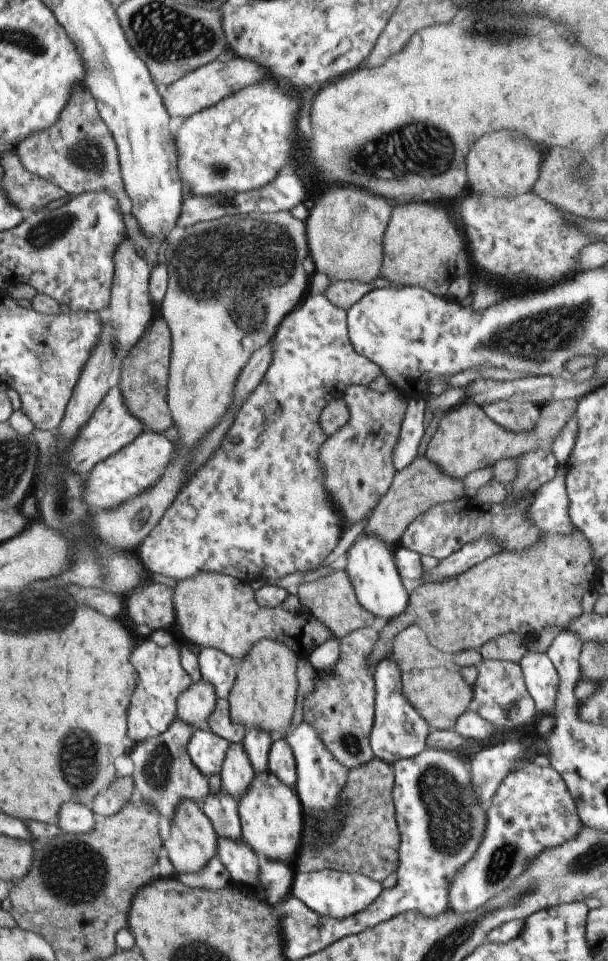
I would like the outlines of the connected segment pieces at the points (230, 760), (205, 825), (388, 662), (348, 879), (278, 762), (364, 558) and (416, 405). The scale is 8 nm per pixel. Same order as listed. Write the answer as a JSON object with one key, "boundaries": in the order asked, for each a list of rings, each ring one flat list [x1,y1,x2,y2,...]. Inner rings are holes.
{"boundaries":[[[242,742,229,744,226,758,220,776,222,777,222,786,226,794,230,794,238,803,240,796,244,796,244,792,248,792,250,784,252,784,253,768,244,752]],[[182,800,176,806,176,812,174,812,169,826,170,834,164,841,163,846,168,852,167,856,174,865,176,874,200,872,208,864,209,859,217,856,218,835,212,821,202,812,199,803,194,802,194,800]],[[391,655,378,662,373,674,376,690,375,721,370,733,370,746,376,759,390,765,420,754,428,747,426,738,432,730,402,694,401,673,398,661]],[[324,869,314,872,297,872,292,881,291,894,302,900,310,910,318,916,332,916,336,920,350,918,362,912,380,896,382,884,370,880,362,874,340,871,339,869]],[[286,738,274,741,268,755,268,769,288,788,295,788,297,774,294,754]],[[362,532,360,536,348,548,346,554,345,572,349,576,354,588,356,598,360,606,375,617,392,620,400,616,408,606,409,594,403,585,399,575,395,556,380,536,372,536,368,532]],[[411,398,408,400,408,408,402,421,400,429,400,440,396,444,396,452,392,454,396,471,402,470,412,464,412,460,418,454,420,442,424,440,424,420,426,420,426,405,421,398]]]}

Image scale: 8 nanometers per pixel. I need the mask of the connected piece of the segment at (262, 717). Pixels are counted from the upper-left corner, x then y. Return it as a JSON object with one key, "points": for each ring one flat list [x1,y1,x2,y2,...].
{"points":[[272,638,258,640,242,660,236,662,236,680,228,696,230,718,236,724,244,724,246,730,256,726,268,734,290,732,296,710,296,666,301,657,288,648,288,644]]}

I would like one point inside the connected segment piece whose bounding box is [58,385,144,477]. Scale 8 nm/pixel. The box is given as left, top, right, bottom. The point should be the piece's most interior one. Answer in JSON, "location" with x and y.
{"location":[111,427]}

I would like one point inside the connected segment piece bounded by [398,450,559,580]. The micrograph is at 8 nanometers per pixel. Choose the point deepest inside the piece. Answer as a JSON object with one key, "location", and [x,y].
{"location":[460,534]}

